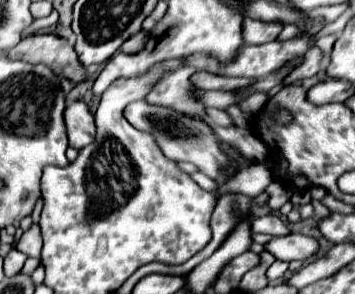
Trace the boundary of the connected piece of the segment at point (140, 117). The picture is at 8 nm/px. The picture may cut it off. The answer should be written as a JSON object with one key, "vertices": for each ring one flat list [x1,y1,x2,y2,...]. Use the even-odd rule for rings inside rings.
{"vertices":[[145,100,131,102,125,108,125,116,135,128,151,132,157,138,157,144,163,148,163,154,167,158,181,160,181,162,193,162,203,174,207,174,213,180,223,180,225,176,231,176,235,172,235,164,231,160,227,160,223,156,223,152,219,150,217,136,215,136,213,128,203,124,201,120,191,120,189,116,179,116,177,112,171,112,169,108,151,106],[227,164,229,164,229,168,223,170,223,166,227,166]]}

